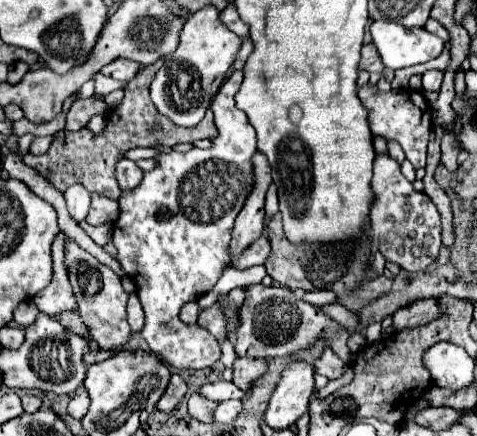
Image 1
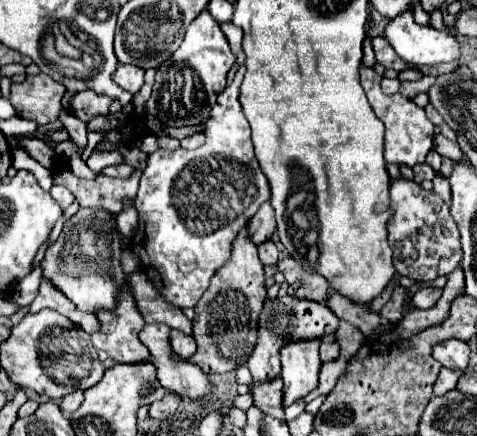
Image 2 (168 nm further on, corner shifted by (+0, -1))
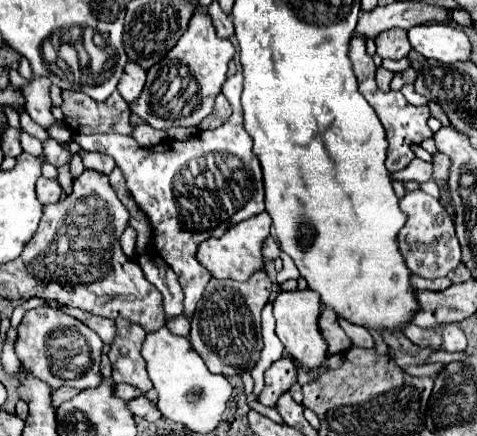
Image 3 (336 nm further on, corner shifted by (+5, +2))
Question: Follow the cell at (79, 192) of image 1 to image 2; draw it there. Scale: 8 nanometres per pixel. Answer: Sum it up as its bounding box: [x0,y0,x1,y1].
[50,186,74,208]

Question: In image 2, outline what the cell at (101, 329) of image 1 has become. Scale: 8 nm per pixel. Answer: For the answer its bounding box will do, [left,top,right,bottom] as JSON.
[90,292,150,362]

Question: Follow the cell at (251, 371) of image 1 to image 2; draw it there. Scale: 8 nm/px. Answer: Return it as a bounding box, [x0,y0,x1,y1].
[248,376,284,418]

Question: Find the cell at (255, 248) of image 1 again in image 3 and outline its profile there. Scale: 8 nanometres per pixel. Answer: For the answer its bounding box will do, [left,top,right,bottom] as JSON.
[263,237,281,261]

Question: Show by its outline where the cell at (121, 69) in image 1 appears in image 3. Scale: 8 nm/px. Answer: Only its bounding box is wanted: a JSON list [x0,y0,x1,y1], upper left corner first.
[117,61,145,103]

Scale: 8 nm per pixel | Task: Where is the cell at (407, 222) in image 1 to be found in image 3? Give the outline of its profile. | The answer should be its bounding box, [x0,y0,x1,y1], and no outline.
[399,191,461,279]

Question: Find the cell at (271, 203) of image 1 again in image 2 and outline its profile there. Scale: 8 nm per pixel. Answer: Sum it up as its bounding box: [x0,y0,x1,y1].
[250,202,276,244]

